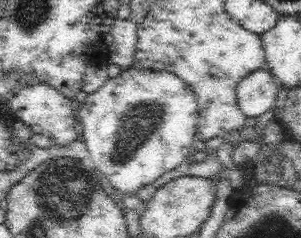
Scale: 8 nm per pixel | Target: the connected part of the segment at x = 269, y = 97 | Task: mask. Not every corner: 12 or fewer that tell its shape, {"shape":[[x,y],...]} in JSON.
{"shape":[[266,64],[237,85],[240,108],[258,117],[275,107],[280,78]]}

